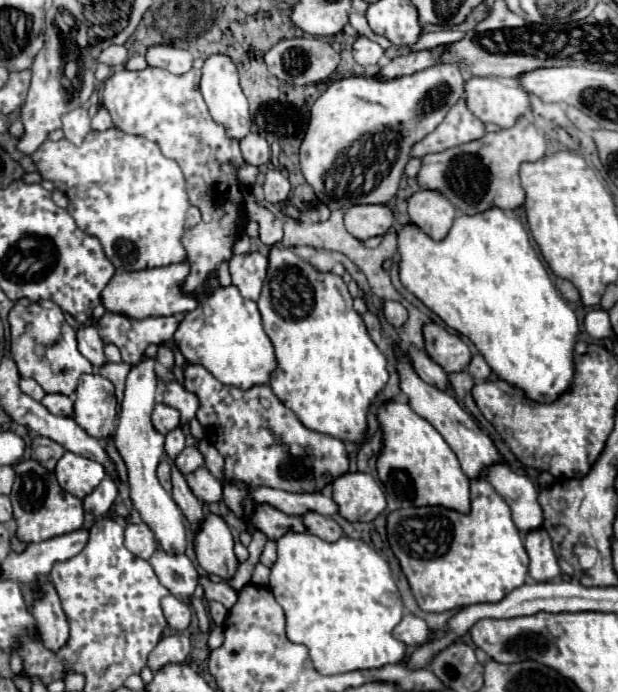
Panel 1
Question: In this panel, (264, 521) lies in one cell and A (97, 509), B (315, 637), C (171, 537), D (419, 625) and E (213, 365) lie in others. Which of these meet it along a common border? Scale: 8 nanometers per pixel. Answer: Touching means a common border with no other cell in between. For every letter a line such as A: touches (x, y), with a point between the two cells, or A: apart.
A: apart
B: touches (291, 532)
C: apart
D: apart
E: apart

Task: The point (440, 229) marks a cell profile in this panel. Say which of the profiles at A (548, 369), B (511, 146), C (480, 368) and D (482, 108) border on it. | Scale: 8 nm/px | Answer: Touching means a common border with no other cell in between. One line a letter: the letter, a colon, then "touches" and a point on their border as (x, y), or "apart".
A: touches (429, 236)
B: touches (444, 196)
C: apart
D: apart

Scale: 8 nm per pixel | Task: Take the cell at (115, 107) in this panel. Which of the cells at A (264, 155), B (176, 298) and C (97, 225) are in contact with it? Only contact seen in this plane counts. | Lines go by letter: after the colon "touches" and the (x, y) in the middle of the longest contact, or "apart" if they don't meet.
A: touches (241, 151)
B: touches (189, 263)
C: touches (162, 154)

